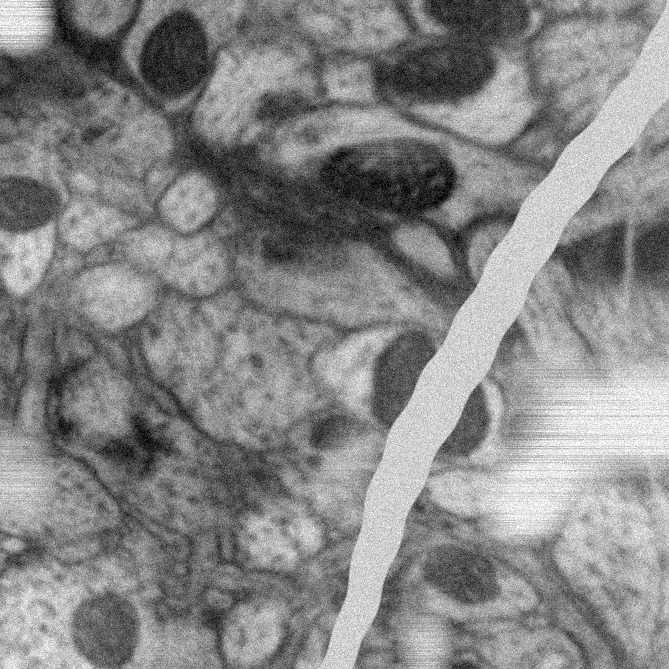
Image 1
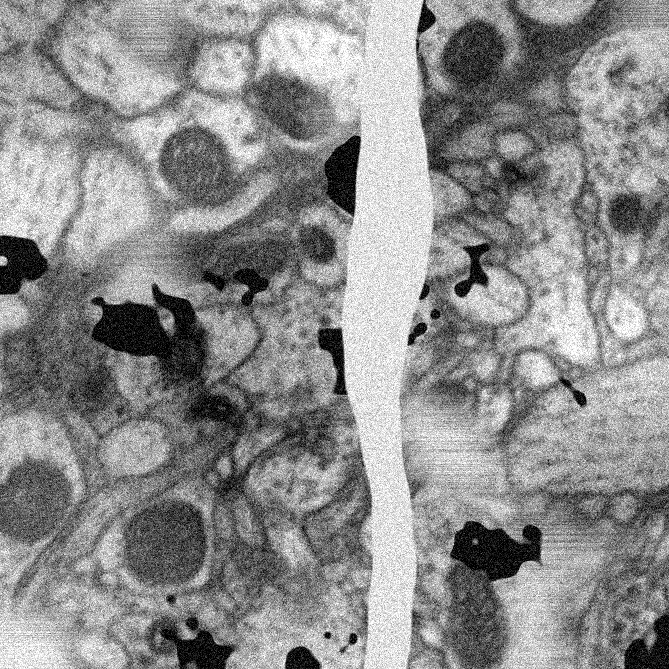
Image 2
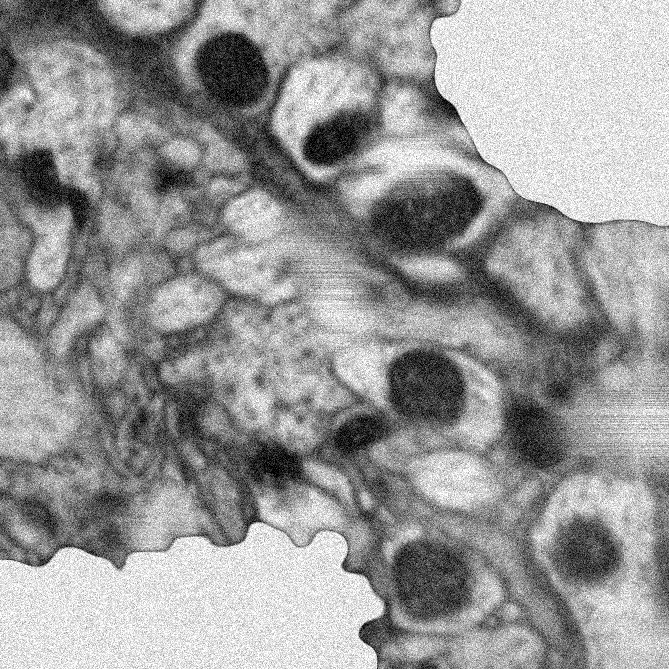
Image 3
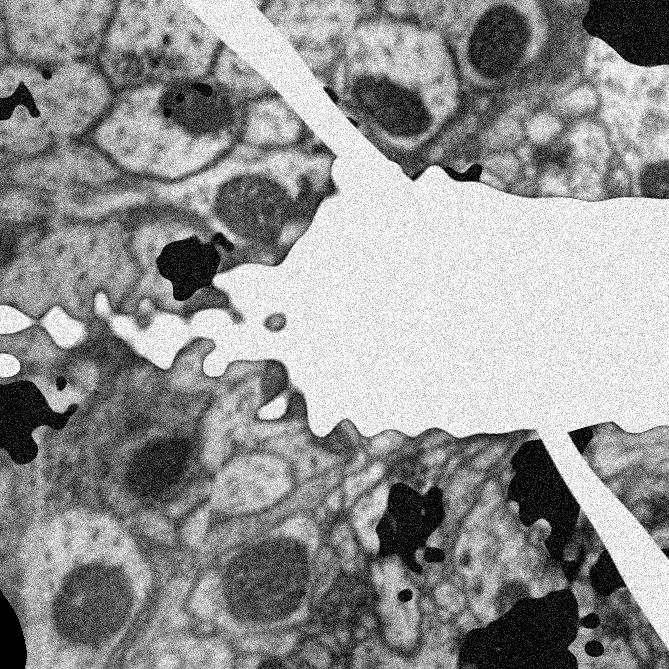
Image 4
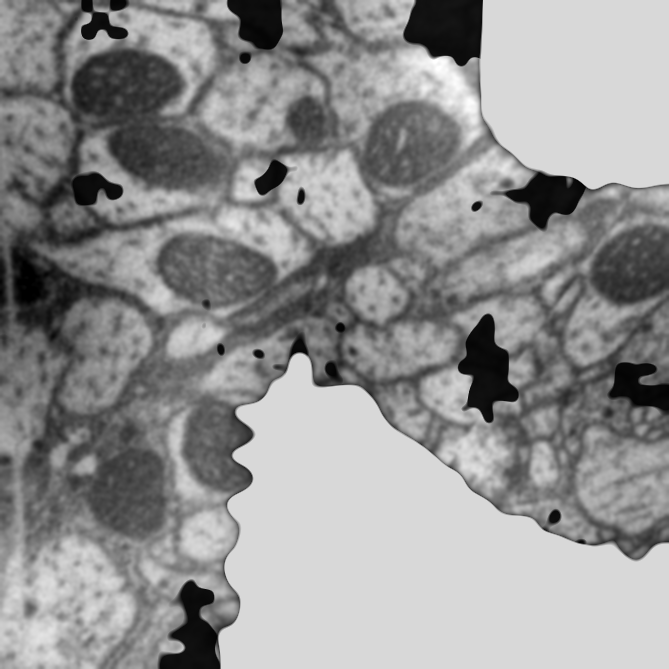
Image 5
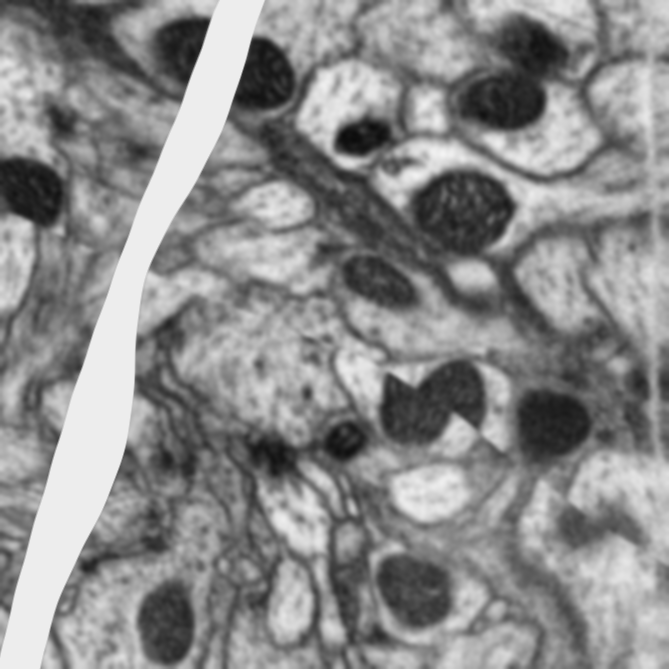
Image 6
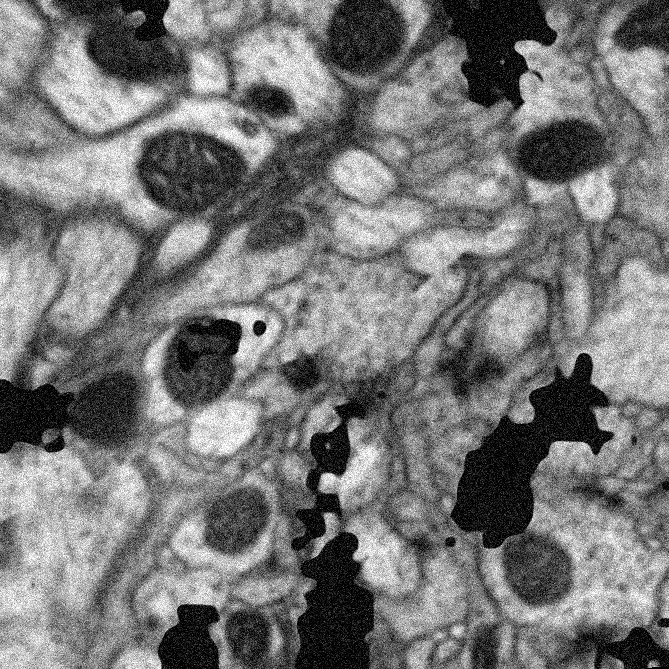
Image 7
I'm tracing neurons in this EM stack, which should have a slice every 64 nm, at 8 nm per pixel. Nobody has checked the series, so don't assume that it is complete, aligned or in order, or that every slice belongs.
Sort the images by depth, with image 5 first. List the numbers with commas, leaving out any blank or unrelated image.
5, 1, 7, 6, 3, 4, 2

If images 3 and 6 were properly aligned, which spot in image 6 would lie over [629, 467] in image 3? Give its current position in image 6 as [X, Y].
[648, 439]

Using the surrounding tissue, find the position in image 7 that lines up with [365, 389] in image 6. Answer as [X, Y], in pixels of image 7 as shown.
[250, 348]

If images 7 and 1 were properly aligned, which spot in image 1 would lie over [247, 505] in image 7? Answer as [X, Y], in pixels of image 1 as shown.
[447, 561]

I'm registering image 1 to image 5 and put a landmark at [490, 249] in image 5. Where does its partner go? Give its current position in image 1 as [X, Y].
[108, 169]

